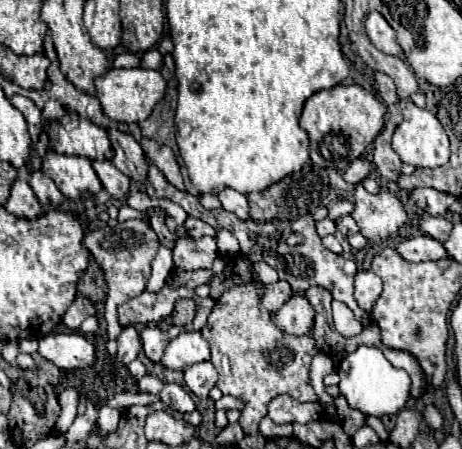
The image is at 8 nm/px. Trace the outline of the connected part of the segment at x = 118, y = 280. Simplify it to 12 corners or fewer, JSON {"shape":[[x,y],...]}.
{"shape":[[142,220],[94,230],[84,244],[106,274],[108,340],[116,306],[144,292],[158,236]]}

